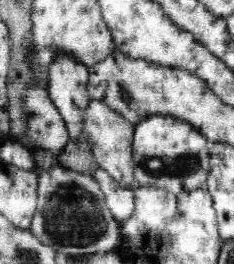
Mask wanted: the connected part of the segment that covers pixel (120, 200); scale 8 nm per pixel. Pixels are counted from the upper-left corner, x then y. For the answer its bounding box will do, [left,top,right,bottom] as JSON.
[95,171,135,224]

